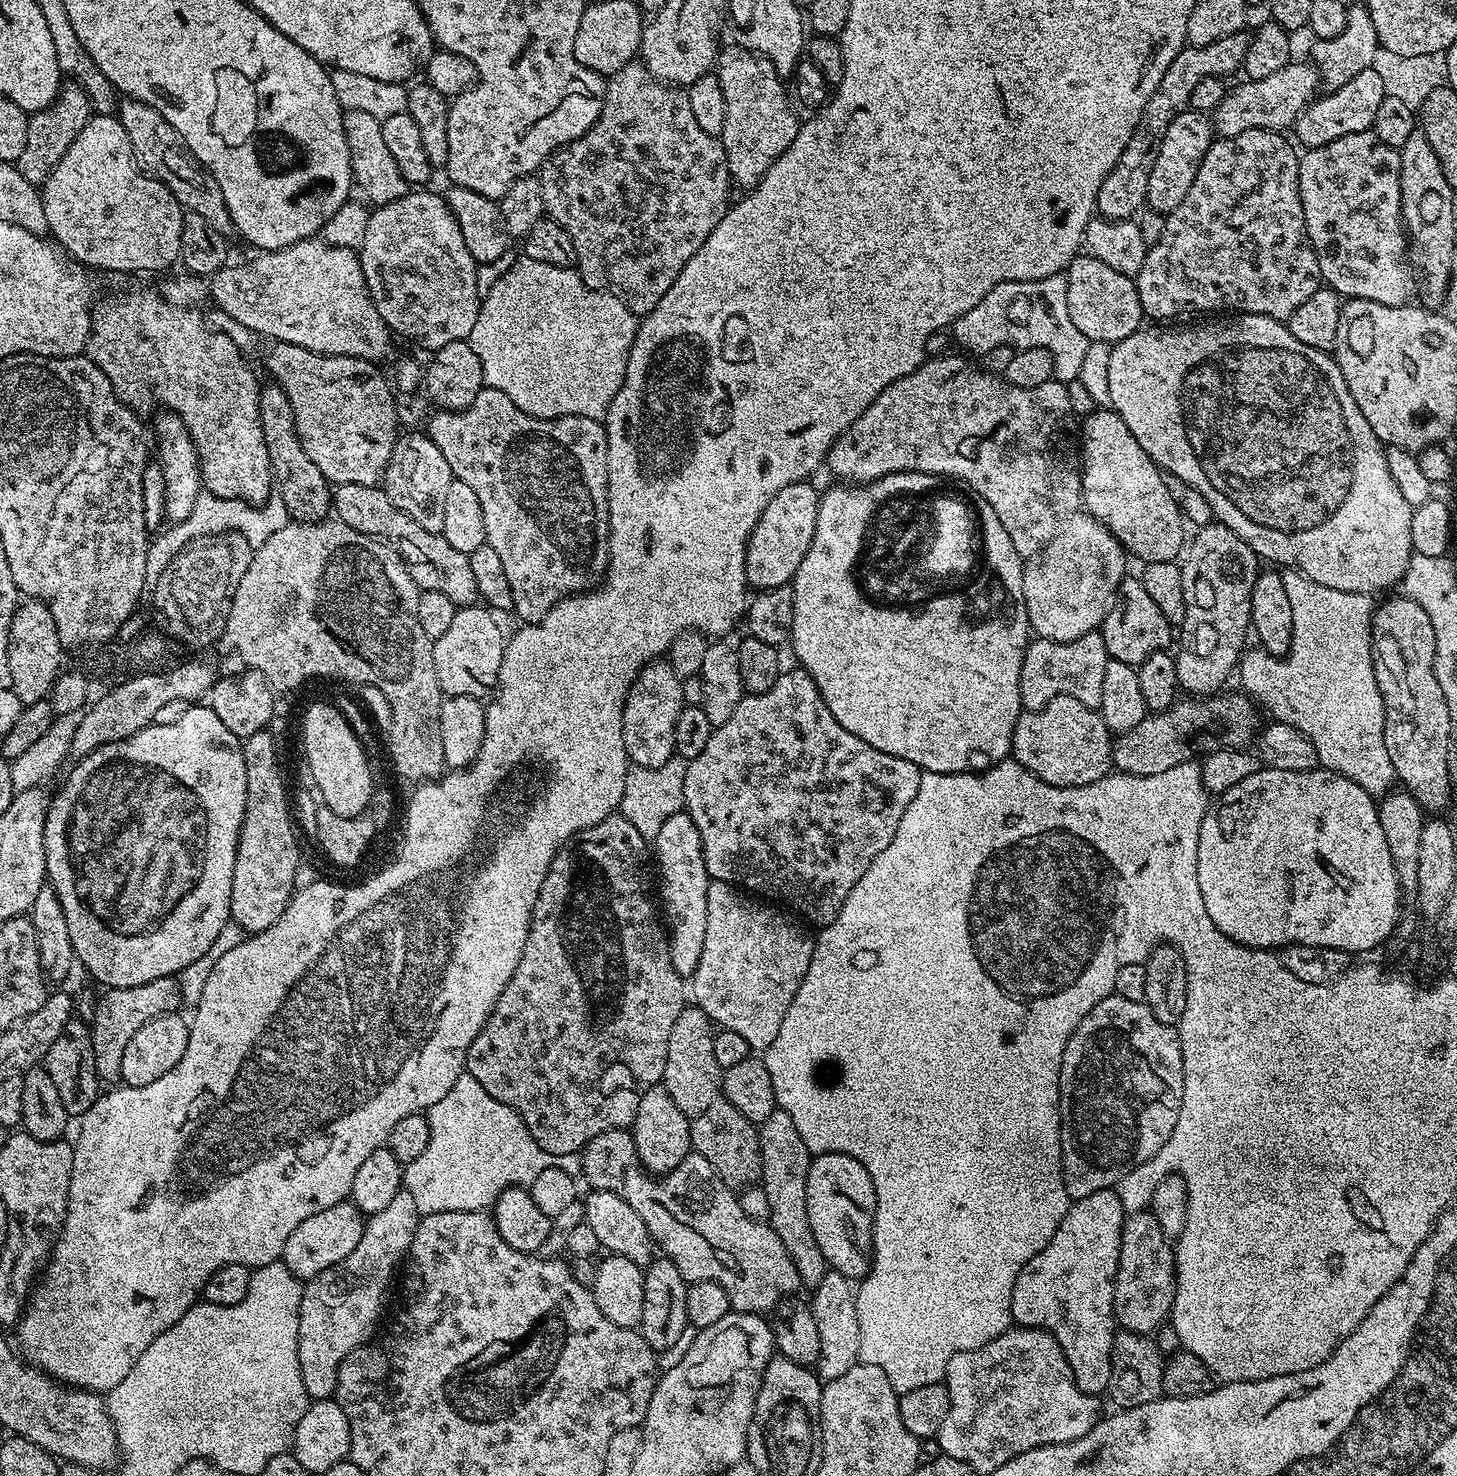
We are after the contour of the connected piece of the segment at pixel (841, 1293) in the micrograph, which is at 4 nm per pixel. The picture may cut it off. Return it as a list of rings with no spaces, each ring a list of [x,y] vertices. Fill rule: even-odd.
[[[828,1271],[820,1284],[815,1285],[813,1296],[810,1296],[814,1322],[818,1325],[818,1346],[820,1359],[814,1368],[821,1381],[836,1379],[850,1370],[859,1361],[859,1328],[856,1306],[856,1292],[853,1281],[842,1274]]]

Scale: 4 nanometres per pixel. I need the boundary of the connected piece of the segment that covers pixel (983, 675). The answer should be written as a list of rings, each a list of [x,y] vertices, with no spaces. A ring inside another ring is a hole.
[[[895,472],[886,474],[881,480],[872,480],[869,484],[859,486],[840,486],[832,488],[820,497],[818,522],[814,526],[814,538],[810,542],[810,550],[806,550],[806,558],[802,558],[802,566],[798,566],[796,577],[792,580],[794,594],[794,626],[790,637],[790,649],[800,659],[800,664],[809,672],[811,683],[818,686],[826,706],[830,706],[830,714],[850,734],[862,738],[874,750],[882,750],[886,754],[894,754],[898,758],[906,758],[906,762],[914,762],[924,772],[951,774],[952,772],[975,772],[977,774],[990,768],[1002,760],[1009,759],[1012,751],[1012,735],[1022,711],[1020,706],[1020,675],[1022,674],[1022,658],[1030,643],[1030,629],[1026,602],[1024,601],[1024,568],[995,568],[991,574],[973,575],[963,580],[924,580],[930,584],[922,584],[920,588],[940,588],[938,592],[924,594],[914,600],[888,600],[886,594],[880,593],[880,607],[868,608],[860,596],[856,596],[856,588],[852,588],[852,576],[848,576],[848,568],[852,568],[852,556],[862,556],[864,539],[864,496],[892,496],[892,492],[912,492],[912,488],[924,488],[924,484],[932,484],[932,476],[925,472]],[[922,606],[928,606],[928,612],[922,612]],[[896,614],[920,614],[920,620],[900,620]]]

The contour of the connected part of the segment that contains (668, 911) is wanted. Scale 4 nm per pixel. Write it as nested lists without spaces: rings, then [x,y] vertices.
[[[681,810],[666,818],[662,830],[658,830],[654,841],[654,864],[655,867],[656,864],[660,867],[658,900],[666,921],[670,962],[674,962],[674,970],[678,970],[680,976],[690,978],[694,970],[698,970],[698,958],[702,958],[702,942],[706,942],[706,890],[710,877],[706,870],[698,826],[687,811]]]

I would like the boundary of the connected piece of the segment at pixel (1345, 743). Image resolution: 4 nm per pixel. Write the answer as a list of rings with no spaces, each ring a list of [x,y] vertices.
[[[1284,570],[1280,572],[1282,582],[1286,586],[1286,595],[1290,598],[1290,610],[1294,613],[1294,626],[1292,627],[1292,644],[1288,648],[1286,656],[1272,656],[1265,648],[1259,646],[1249,647],[1241,655],[1238,661],[1238,676],[1240,672],[1240,684],[1243,695],[1248,696],[1265,713],[1272,715],[1273,721],[1294,726],[1310,742],[1316,751],[1316,758],[1319,767],[1327,768],[1329,772],[1337,772],[1350,782],[1362,786],[1362,790],[1369,792],[1372,797],[1380,798],[1385,795],[1397,783],[1394,762],[1390,762],[1390,754],[1386,754],[1386,738],[1384,737],[1384,699],[1378,690],[1378,684],[1374,678],[1374,668],[1372,666],[1372,614],[1374,611],[1373,597],[1366,592],[1347,592],[1346,590],[1330,590],[1330,586],[1322,586],[1314,582],[1308,576],[1303,576],[1295,570]]]

